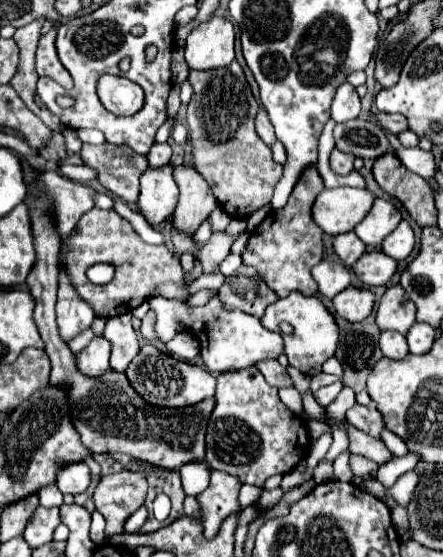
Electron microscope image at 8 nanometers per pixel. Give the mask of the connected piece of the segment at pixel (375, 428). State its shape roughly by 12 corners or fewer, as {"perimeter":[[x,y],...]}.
{"perimeter":[[358,403],[348,411],[348,423],[372,437],[384,427],[376,409]]}

